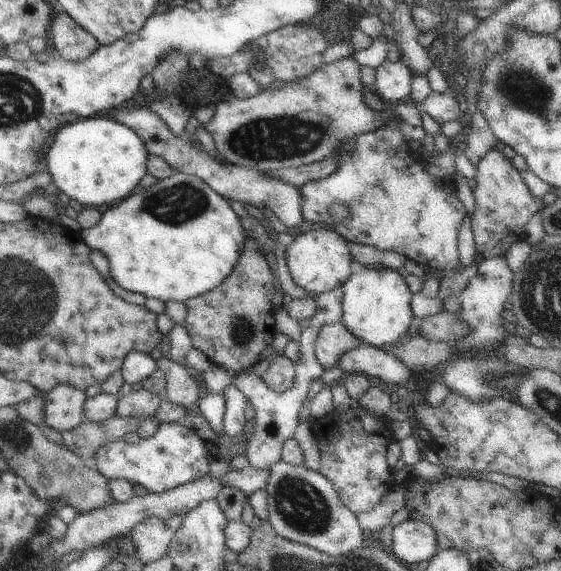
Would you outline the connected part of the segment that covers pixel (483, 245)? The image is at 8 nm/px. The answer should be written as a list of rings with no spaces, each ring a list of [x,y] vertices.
[[[497,149],[490,150],[477,164],[476,208],[472,222],[475,246],[483,259],[505,256],[515,242],[526,240],[526,224],[544,206],[536,199],[519,171]]]

